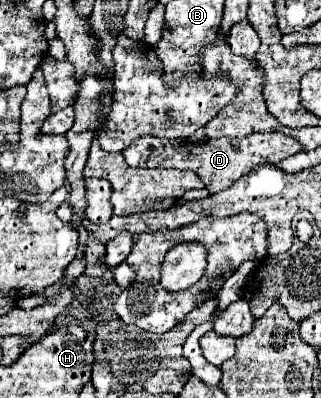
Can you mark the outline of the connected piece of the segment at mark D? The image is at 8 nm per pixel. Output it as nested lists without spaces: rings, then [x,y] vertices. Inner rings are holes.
[[[266,132],[266,134],[252,134],[246,138],[216,138],[206,140],[202,144],[192,144],[188,140],[164,140],[156,136],[142,136],[134,140],[122,154],[130,166],[142,168],[180,168],[196,172],[206,188],[214,194],[228,186],[232,186],[244,172],[250,172],[258,164],[278,164],[280,160],[300,152],[300,144],[286,134]]]

